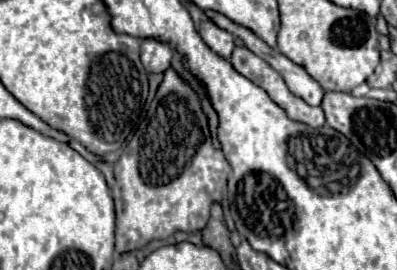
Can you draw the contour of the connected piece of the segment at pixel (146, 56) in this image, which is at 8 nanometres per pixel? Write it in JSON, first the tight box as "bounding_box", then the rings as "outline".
{"bounding_box":[142,37,172,73],"outline":[[[148,37],[142,41],[142,63],[148,73],[164,73],[172,61],[172,47],[164,41]]]}

